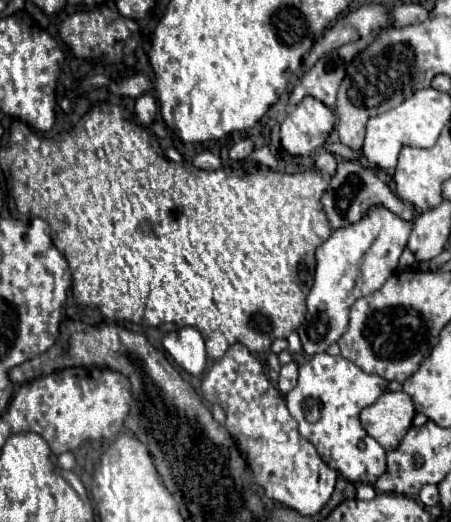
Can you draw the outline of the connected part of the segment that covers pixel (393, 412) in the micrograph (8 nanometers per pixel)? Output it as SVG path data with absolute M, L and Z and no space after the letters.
M384 392L374 404L360 412L360 424L384 450L398 446L412 426L414 404L404 392Z

